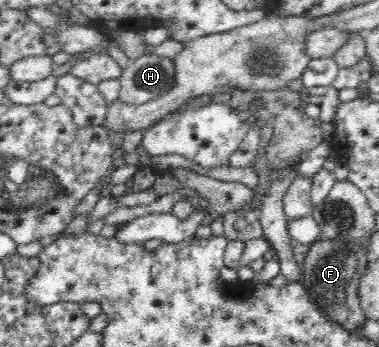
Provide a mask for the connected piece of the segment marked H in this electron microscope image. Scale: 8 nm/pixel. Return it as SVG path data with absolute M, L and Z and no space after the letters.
M156 54L140 56L121 73L118 99L129 105L145 104L169 92L174 76L174 60Z

